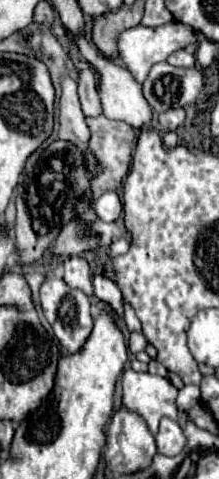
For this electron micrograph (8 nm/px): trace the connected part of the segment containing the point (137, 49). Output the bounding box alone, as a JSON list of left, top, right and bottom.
[118,22,198,82]

